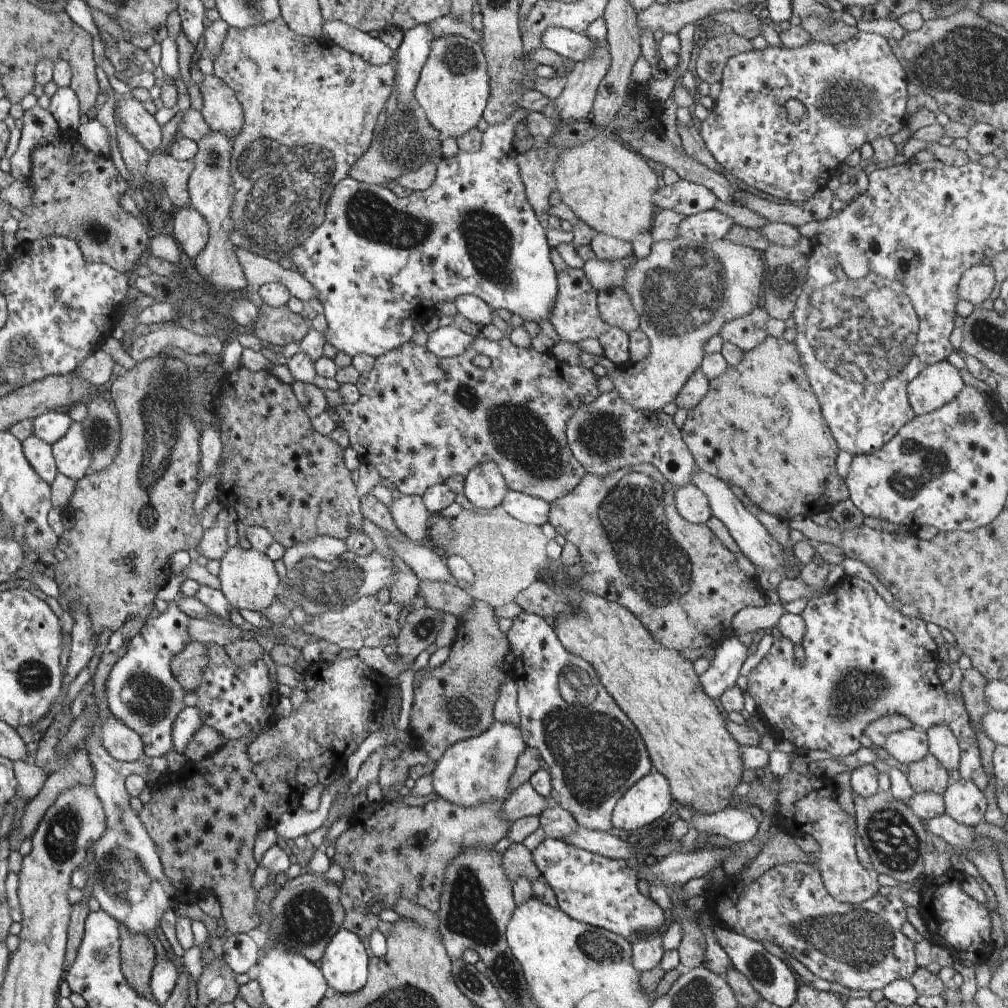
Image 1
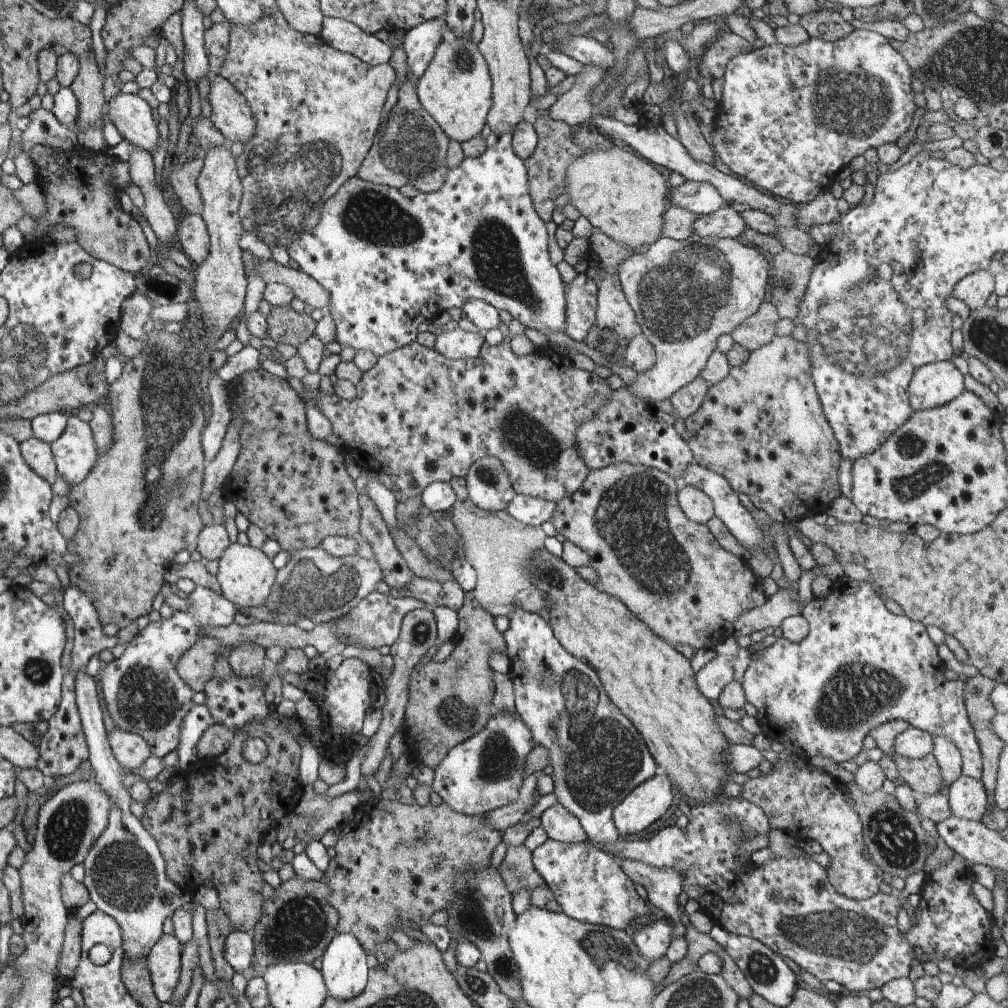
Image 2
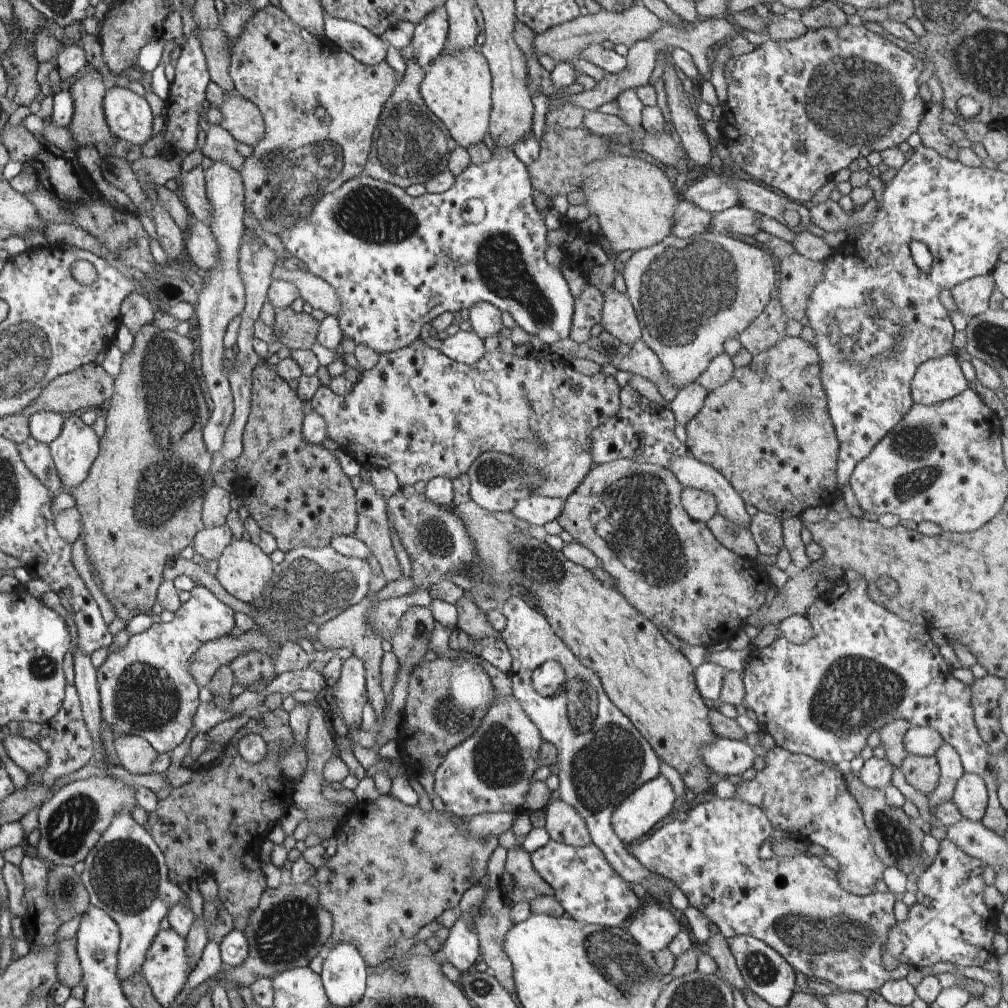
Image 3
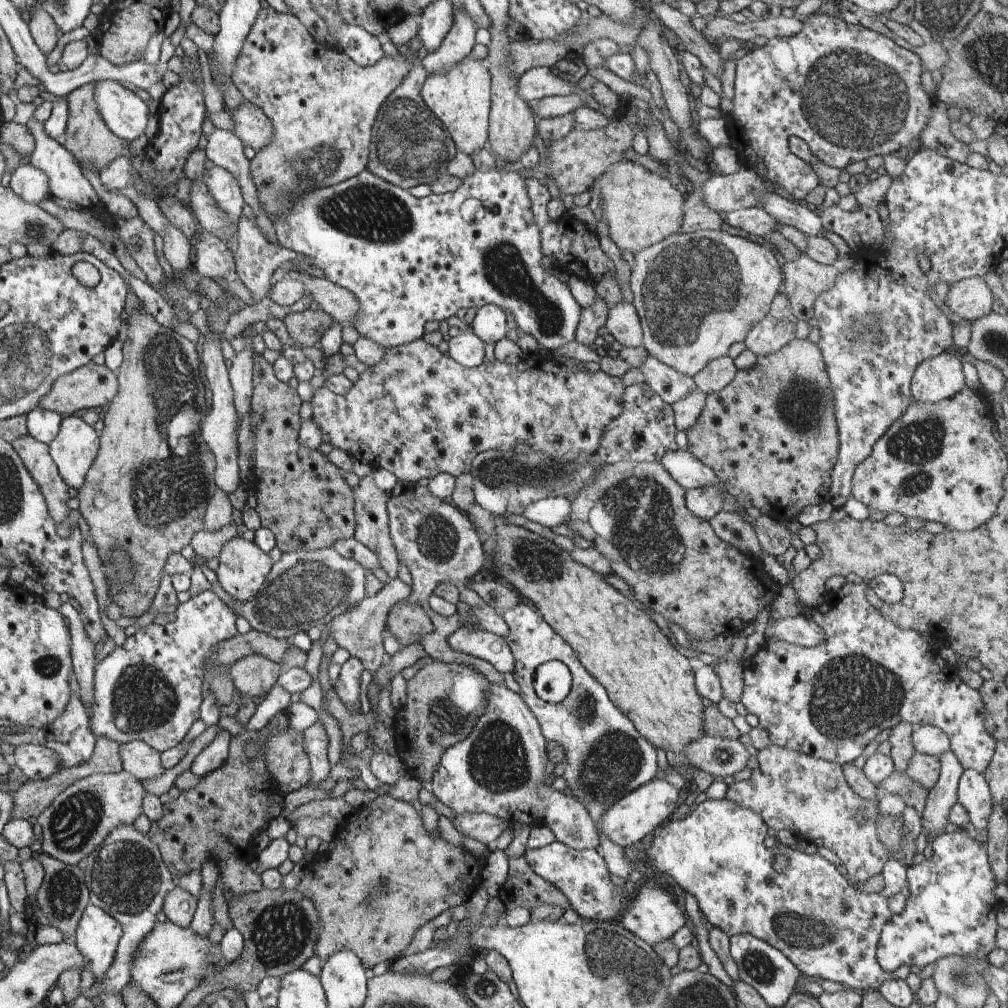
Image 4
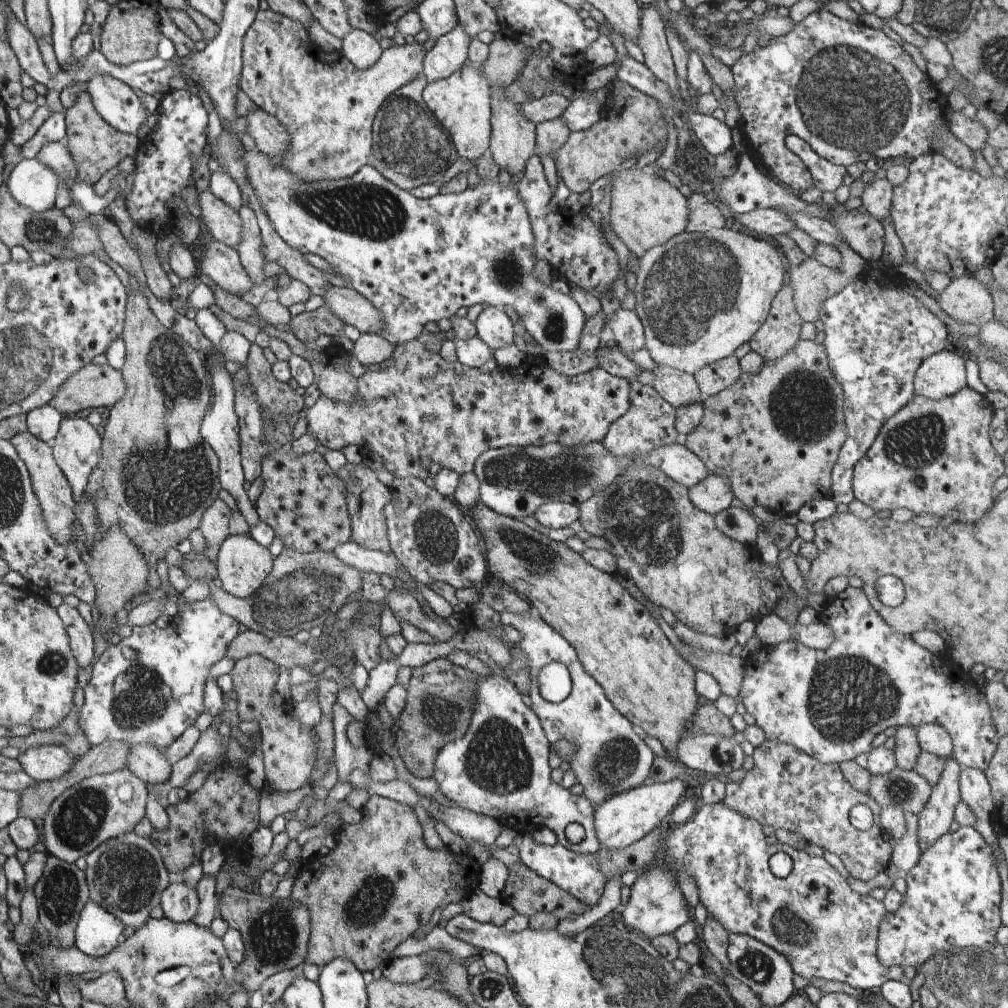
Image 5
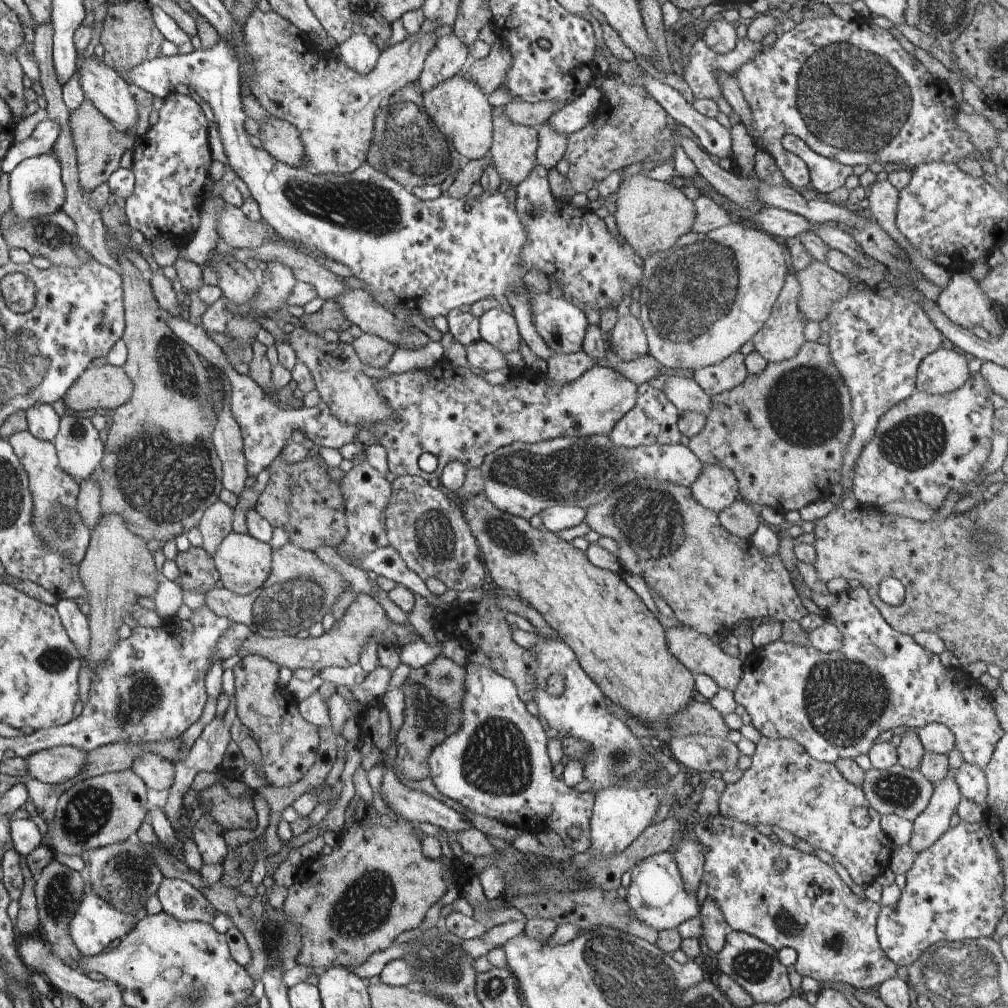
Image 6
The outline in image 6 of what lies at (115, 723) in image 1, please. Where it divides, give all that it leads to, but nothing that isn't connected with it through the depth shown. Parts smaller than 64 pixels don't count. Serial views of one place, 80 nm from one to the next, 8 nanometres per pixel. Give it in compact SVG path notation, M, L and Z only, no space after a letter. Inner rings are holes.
M144 752L134 758L132 769L143 778L147 788L152 790L166 790L173 786L175 780L175 764L158 754Z

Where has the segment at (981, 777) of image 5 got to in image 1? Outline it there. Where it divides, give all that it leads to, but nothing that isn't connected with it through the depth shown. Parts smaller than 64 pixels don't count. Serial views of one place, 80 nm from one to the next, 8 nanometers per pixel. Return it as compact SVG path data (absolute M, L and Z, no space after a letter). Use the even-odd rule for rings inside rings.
M972 780L952 781L943 795L944 813L954 822L974 828L981 821L987 809L987 799Z

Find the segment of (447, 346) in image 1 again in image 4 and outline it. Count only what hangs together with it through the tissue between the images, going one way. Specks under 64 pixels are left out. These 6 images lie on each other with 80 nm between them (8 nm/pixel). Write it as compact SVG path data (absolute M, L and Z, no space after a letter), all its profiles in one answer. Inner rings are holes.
M468 329L448 342L447 355L466 367L480 366L485 360L486 344Z

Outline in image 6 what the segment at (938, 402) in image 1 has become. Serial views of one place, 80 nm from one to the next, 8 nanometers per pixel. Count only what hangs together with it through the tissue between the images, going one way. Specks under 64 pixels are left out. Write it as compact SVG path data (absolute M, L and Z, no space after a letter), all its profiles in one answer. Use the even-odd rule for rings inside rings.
M943 344L920 362L916 390L942 396L962 388L969 380L970 359L951 345Z

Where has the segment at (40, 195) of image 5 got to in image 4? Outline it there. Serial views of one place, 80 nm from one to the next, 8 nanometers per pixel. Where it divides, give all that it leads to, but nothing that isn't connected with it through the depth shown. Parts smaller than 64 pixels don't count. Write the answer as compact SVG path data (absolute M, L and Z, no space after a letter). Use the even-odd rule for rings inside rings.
M30 162L22 164L12 174L10 187L25 202L38 205L45 198L51 197L51 184L40 168L34 168Z

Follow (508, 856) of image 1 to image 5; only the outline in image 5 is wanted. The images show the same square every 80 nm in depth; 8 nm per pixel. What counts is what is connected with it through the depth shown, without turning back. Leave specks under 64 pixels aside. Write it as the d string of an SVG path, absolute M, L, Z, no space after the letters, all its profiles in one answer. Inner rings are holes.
M517 862L509 868L509 877L500 899L510 904L517 913L528 918L544 911L552 913L559 921L564 919L569 921L590 910L580 899L556 886L546 877L541 877L522 862Z

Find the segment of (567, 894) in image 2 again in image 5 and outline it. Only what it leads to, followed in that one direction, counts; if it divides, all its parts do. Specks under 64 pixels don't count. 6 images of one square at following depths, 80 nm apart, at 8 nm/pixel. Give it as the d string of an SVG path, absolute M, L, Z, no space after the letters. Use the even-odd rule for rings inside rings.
M531 832L517 833L515 843L518 846L520 862L526 864L528 868L534 870L541 877L546 877L556 886L580 899L587 908L596 906L604 892L606 883L606 878L598 868L596 854L578 854L568 850L568 848L564 848L560 843L554 845L538 844L532 838Z

